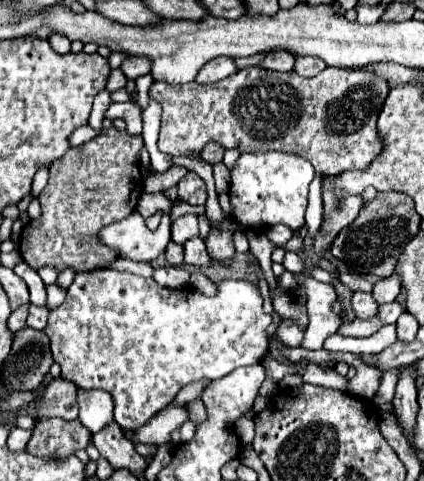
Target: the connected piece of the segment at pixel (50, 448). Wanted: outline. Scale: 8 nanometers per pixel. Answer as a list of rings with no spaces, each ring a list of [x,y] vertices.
[[[48,418],[36,424],[28,450],[38,456],[66,458],[90,444],[90,432],[78,420]]]

